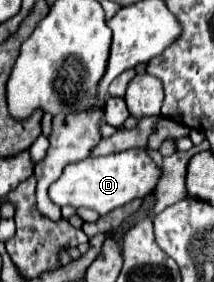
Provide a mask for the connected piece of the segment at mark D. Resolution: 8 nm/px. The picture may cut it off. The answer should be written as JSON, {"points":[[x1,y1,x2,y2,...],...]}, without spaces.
{"points":[[144,148,124,150,120,154,110,154,102,158,88,158,68,164,62,176,50,186,50,198,58,206,92,208,98,214,108,214,110,210,132,202,134,198,146,198,160,182,162,170,152,162]]}

